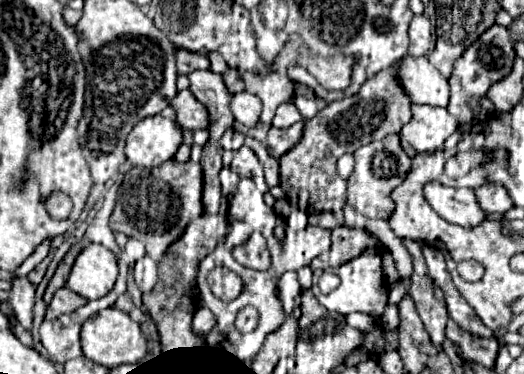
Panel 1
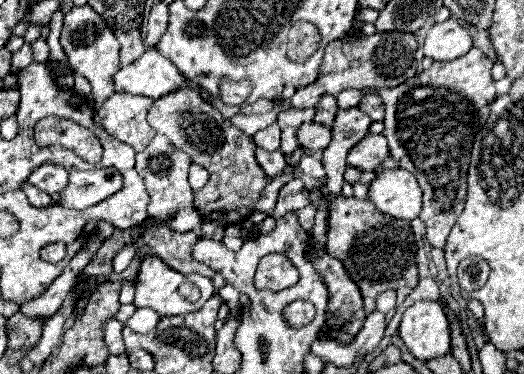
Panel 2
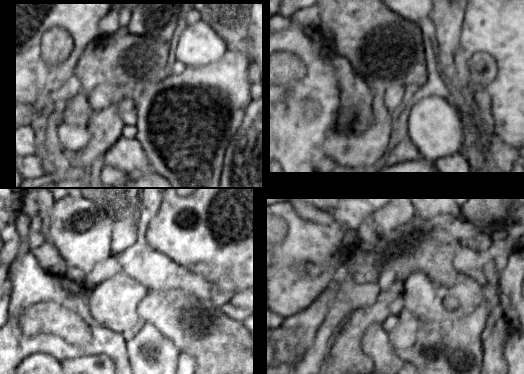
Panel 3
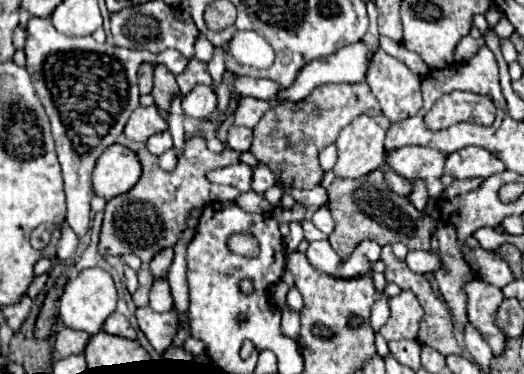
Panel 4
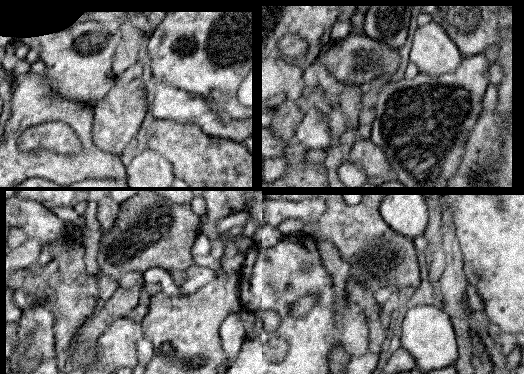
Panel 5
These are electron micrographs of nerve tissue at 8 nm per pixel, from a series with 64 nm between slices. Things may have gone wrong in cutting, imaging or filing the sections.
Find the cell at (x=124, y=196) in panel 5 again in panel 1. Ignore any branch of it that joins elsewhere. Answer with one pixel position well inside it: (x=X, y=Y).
(x=458, y=206)

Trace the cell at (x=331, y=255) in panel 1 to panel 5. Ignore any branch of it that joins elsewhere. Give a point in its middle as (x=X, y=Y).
(x=149, y=232)

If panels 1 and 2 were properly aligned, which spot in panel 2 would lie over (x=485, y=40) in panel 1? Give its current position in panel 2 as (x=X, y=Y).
(x=89, y=21)

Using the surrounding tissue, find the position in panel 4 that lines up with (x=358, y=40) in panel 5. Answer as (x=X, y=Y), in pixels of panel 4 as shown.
(x=154, y=6)

